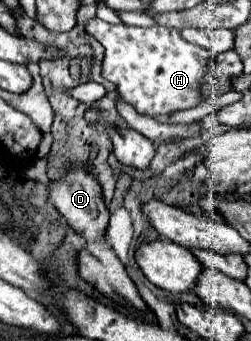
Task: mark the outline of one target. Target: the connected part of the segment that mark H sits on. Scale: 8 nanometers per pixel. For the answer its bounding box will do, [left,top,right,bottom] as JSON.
[86,17,212,117]

